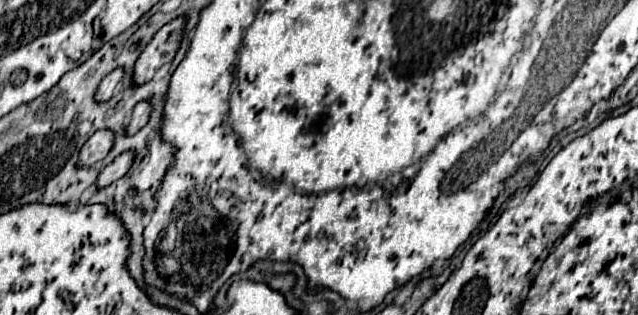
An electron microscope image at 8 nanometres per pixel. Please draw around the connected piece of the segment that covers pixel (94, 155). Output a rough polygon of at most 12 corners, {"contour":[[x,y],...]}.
{"contour":[[96,131],[80,149],[78,167],[92,167],[112,149],[114,133]]}

